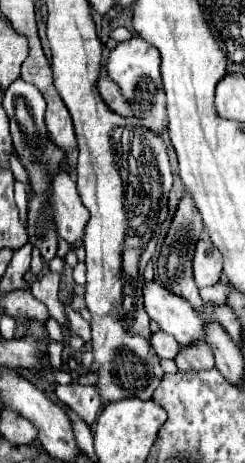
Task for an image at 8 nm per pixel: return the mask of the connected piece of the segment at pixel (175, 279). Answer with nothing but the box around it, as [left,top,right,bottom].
[156,192,204,310]

